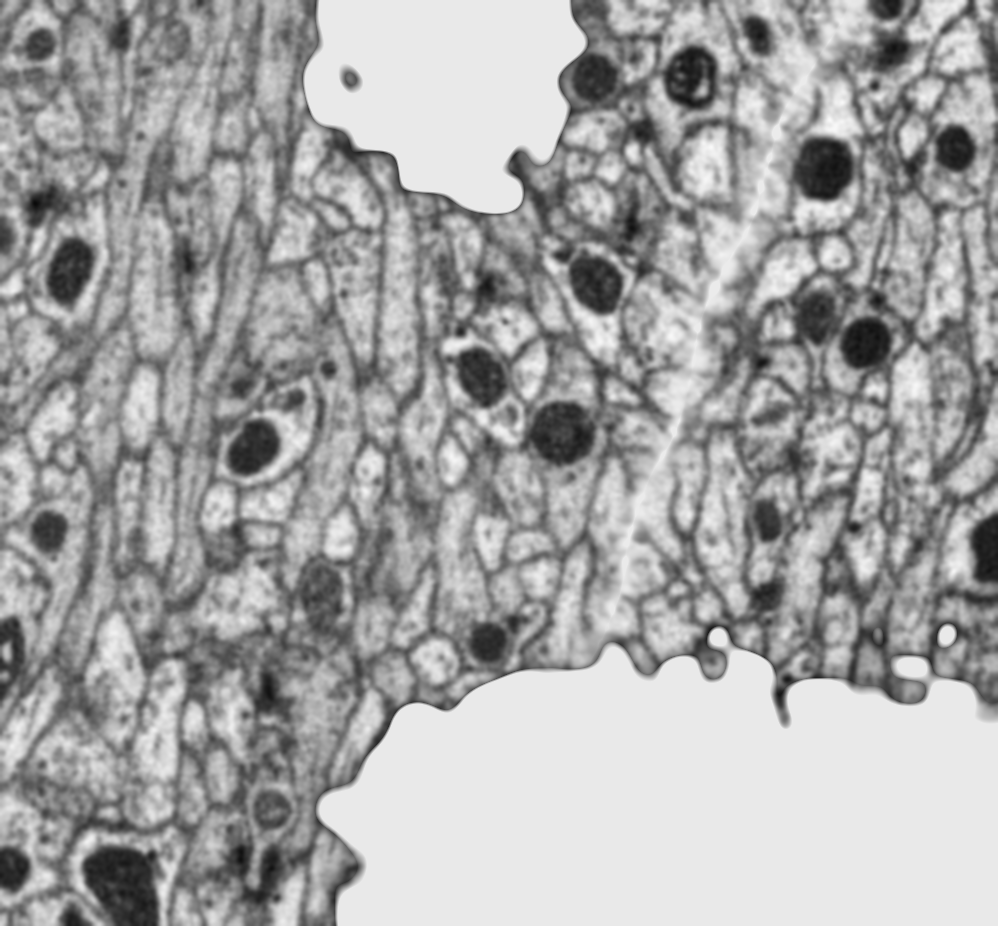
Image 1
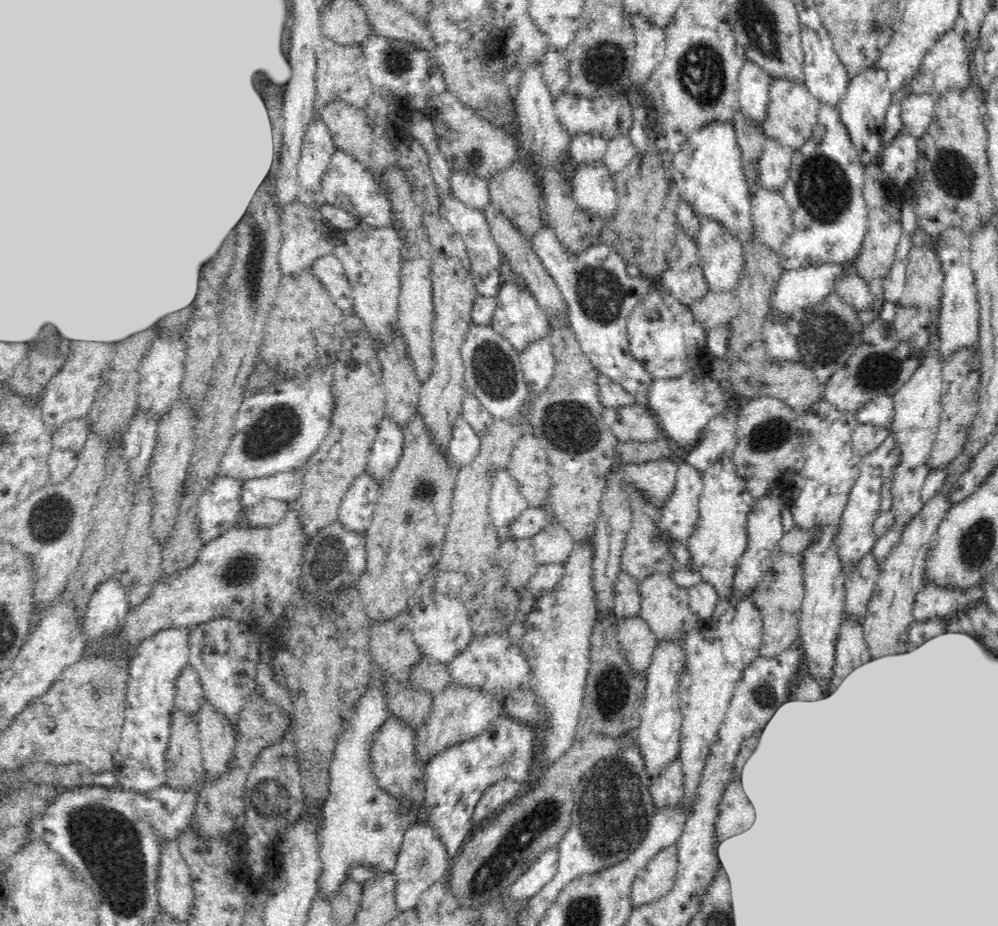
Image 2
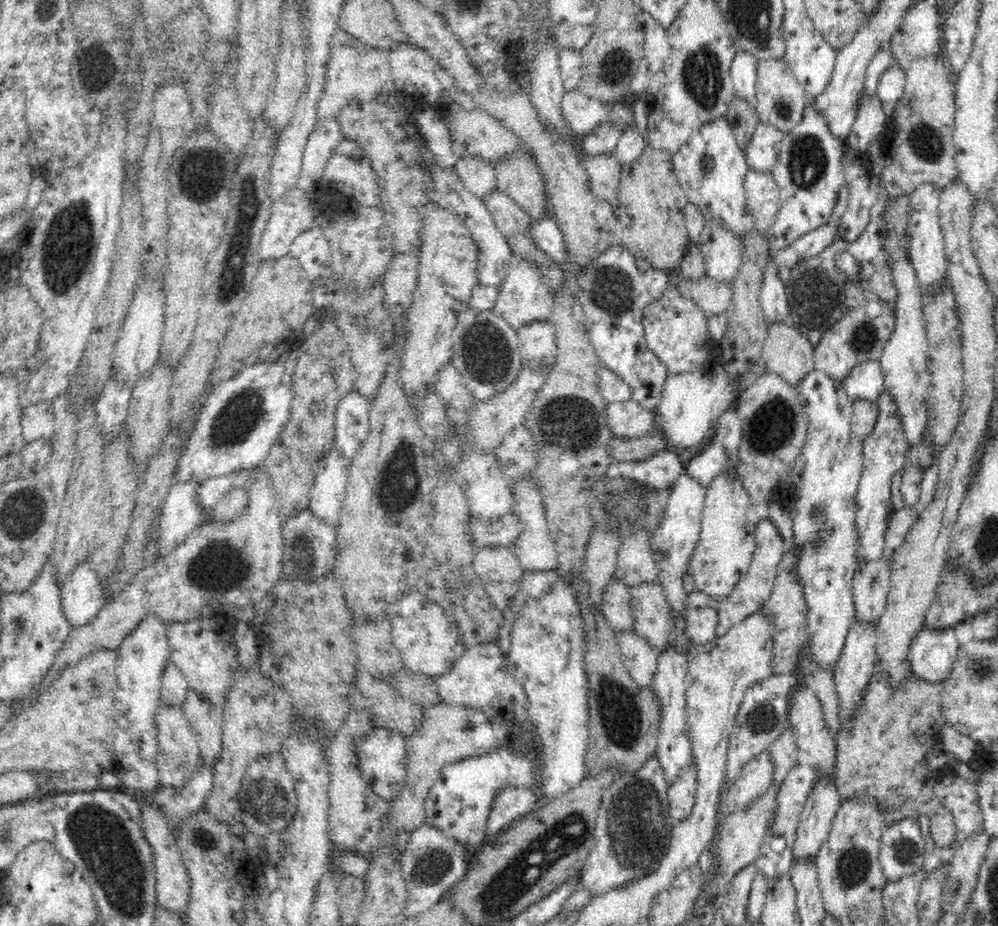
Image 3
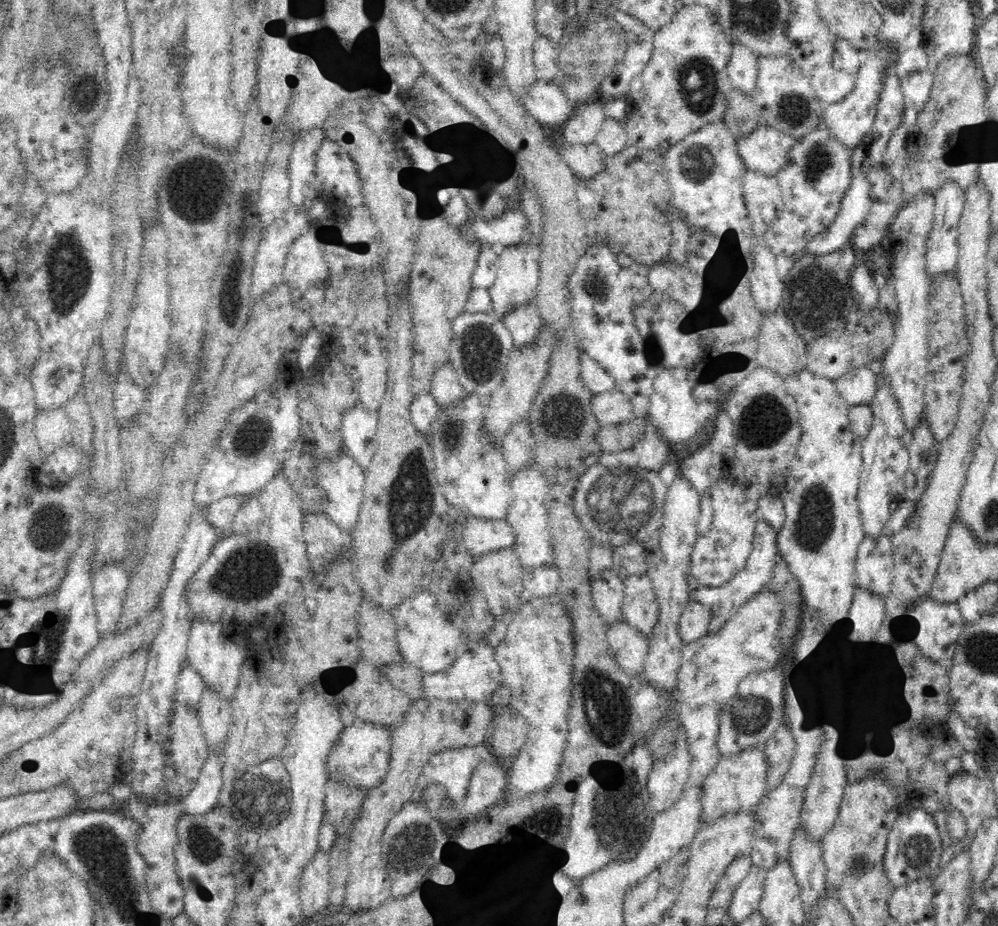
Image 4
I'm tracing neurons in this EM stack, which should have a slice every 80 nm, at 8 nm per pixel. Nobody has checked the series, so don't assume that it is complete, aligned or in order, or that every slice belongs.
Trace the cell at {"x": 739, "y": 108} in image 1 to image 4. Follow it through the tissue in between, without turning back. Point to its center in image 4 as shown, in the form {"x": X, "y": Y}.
{"x": 742, "y": 71}

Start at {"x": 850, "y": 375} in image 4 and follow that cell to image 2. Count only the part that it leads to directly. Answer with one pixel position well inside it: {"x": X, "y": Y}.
{"x": 878, "y": 412}

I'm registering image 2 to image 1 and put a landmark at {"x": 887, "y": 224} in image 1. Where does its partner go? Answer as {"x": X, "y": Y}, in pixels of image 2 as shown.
{"x": 896, "y": 256}

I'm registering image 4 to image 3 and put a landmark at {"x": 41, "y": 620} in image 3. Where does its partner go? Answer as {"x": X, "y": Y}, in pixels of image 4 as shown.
{"x": 70, "y": 634}

